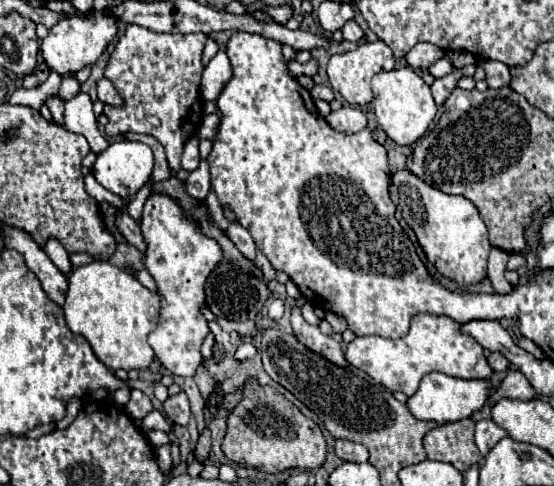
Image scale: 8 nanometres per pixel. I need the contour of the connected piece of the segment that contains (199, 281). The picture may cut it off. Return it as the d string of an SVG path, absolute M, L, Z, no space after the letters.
M152 193L146 199L142 219L140 219L140 229L144 235L144 243L146 243L144 267L154 277L156 289L160 295L160 303L162 303L158 327L148 335L148 343L154 349L156 359L162 363L164 369L168 369L170 373L180 375L180 377L194 377L196 369L202 365L200 347L204 343L204 337L208 335L208 321L204 319L204 313L202 313L202 307L206 307L204 285L206 285L208 275L216 269L216 263L220 263L224 253L220 251L220 243L216 243L216 239L204 235L200 231L198 221L188 219L186 213L182 211L182 207L164 193Z

